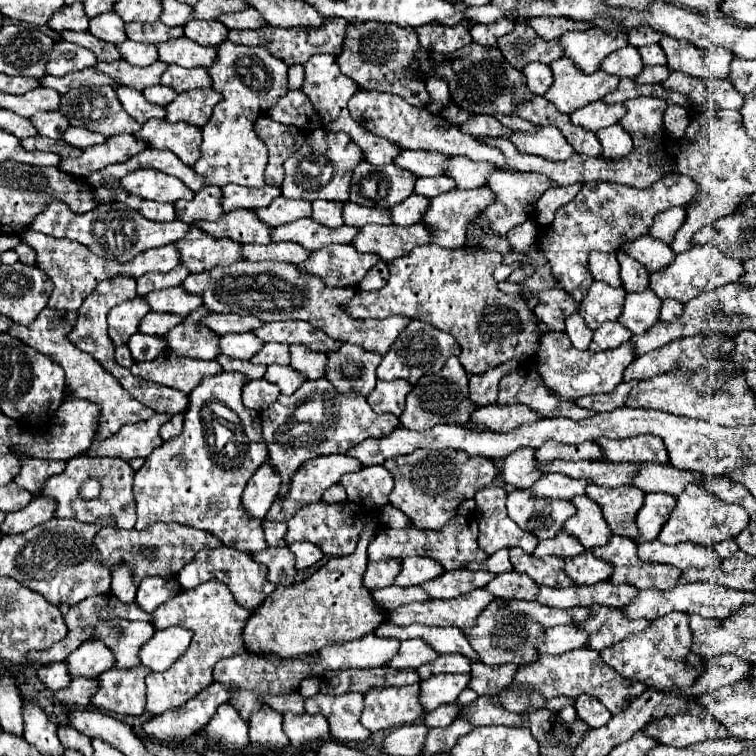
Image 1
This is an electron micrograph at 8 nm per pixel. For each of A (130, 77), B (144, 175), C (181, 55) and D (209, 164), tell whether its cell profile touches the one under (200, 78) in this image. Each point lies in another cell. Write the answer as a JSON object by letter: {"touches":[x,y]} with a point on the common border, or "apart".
{"A":{"touches":[162,74]},"B":"apart","C":{"touches":[187,67]},"D":{"touches":[210,77]}}

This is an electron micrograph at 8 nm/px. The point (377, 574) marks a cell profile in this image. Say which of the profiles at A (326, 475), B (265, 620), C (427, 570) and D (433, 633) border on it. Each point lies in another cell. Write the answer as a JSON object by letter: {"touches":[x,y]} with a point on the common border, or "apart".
{"A":"apart","B":{"touches":[362,577]},"C":{"touches":[398,573]},"D":"apart"}

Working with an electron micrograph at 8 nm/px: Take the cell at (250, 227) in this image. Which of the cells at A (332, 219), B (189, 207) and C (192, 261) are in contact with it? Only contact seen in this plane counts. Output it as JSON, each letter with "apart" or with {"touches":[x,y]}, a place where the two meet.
{"A":"apart","B":{"touches":[209,221]},"C":{"touches":[218,237]}}

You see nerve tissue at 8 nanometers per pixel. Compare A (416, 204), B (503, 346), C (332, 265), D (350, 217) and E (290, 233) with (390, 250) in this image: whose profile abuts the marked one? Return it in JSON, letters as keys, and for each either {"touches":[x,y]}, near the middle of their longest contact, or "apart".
{"A":{"touches":[406,225]},"B":{"touches":[408,251]},"C":{"touches":[366,251]},"D":{"touches":[376,223]},"E":{"touches":[355,235]}}

